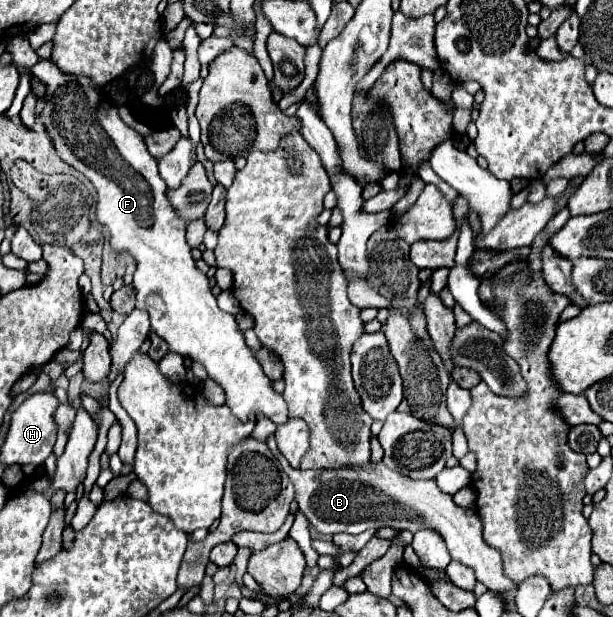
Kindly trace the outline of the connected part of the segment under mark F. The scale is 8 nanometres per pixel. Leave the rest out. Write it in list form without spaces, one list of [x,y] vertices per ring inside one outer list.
[[[41,60],[39,64],[35,64],[35,66],[31,68],[31,72],[47,86],[47,94],[45,94],[47,108],[43,108],[41,116],[43,116],[43,122],[45,122],[49,134],[51,134],[53,146],[57,148],[59,156],[61,156],[69,166],[73,166],[73,168],[79,170],[83,176],[87,176],[87,178],[91,180],[91,184],[95,186],[95,190],[97,190],[97,194],[99,194],[99,202],[97,202],[97,220],[111,232],[111,246],[113,246],[113,250],[115,250],[115,252],[129,252],[129,254],[137,260],[137,270],[135,270],[135,274],[133,274],[133,288],[135,288],[135,294],[137,294],[137,308],[149,312],[151,330],[155,330],[155,332],[169,344],[169,350],[171,350],[171,352],[177,352],[177,354],[181,354],[181,356],[189,356],[193,362],[201,362],[201,364],[207,368],[209,378],[213,378],[213,380],[225,390],[225,394],[227,394],[227,406],[231,408],[231,412],[233,412],[235,416],[239,416],[241,420],[247,420],[247,416],[251,416],[251,414],[255,414],[257,410],[261,410],[261,412],[263,412],[267,418],[271,418],[273,422],[287,422],[287,420],[289,420],[289,412],[287,412],[287,404],[285,404],[283,396],[277,394],[277,392],[271,388],[271,380],[267,380],[265,372],[261,370],[261,364],[255,360],[253,352],[247,348],[245,338],[243,338],[243,332],[237,328],[235,318],[233,318],[231,314],[223,312],[223,310],[217,306],[217,300],[215,300],[215,296],[211,294],[207,276],[195,268],[195,260],[193,260],[193,256],[191,256],[191,248],[189,248],[189,244],[187,244],[187,240],[185,240],[185,226],[187,226],[187,222],[185,222],[183,218],[179,218],[177,212],[173,210],[173,206],[169,204],[169,200],[167,200],[167,196],[165,196],[165,194],[167,194],[167,184],[163,182],[163,178],[161,178],[159,172],[157,172],[157,160],[147,152],[147,148],[145,148],[145,144],[143,144],[143,136],[141,136],[139,132],[135,132],[131,126],[127,126],[127,124],[119,118],[117,108],[111,106],[109,102],[105,102],[105,100],[101,98],[99,90],[95,90],[95,88],[91,86],[89,78],[85,78],[85,76],[59,76],[59,70],[57,70],[55,64],[51,64],[49,60]]]

